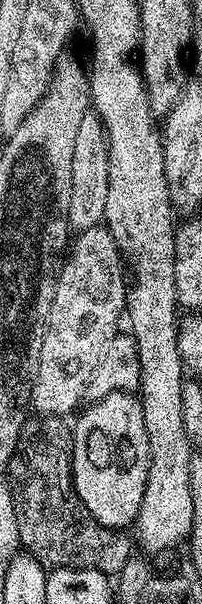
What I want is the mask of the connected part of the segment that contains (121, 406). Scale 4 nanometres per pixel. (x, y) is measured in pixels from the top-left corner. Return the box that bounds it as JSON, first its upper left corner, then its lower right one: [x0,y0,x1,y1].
[69,392,151,528]

